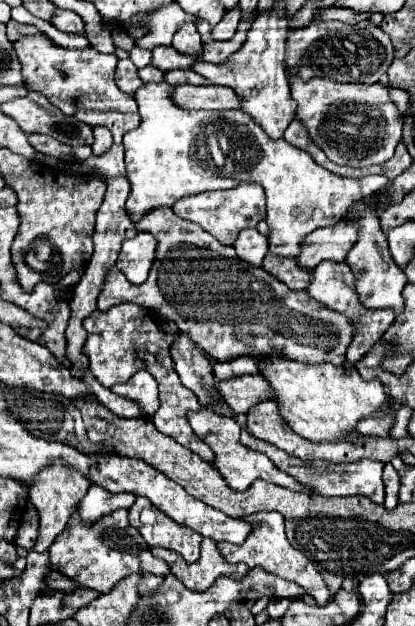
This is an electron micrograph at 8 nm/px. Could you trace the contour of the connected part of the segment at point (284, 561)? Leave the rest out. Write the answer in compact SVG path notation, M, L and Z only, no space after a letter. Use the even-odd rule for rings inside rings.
M259 512L249 516L255 522L255 532L251 532L251 536L241 544L227 544L227 542L219 542L219 552L223 554L223 558L231 564L237 562L245 562L249 568L263 568L275 576L281 576L285 580L291 580L295 584L299 584L309 596L315 598L317 606L327 606L329 600L333 598L325 578L321 576L321 572L313 566L313 562L299 552L297 548L293 548L285 536L285 518L279 512Z

